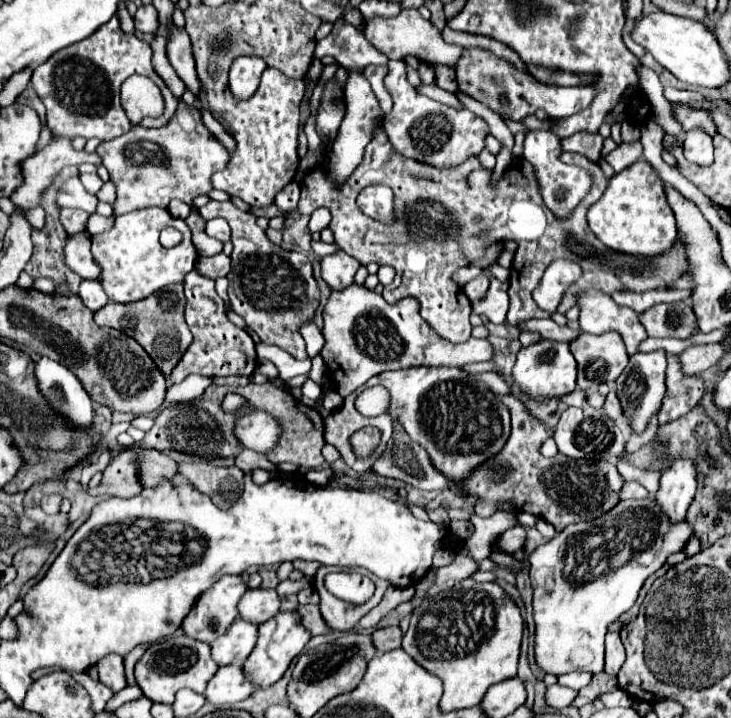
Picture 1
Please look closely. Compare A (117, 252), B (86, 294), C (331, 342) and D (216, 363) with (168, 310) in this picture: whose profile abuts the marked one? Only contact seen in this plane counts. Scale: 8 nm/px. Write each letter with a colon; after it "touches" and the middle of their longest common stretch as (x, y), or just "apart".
A: touches (142, 298)
B: touches (102, 306)
C: apart
D: touches (186, 348)

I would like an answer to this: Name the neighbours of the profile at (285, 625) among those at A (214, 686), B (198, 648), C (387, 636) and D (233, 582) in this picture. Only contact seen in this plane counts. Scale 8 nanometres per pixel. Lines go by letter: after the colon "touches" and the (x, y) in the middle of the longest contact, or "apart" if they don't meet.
A: touches (247, 677)
B: apart
C: apart
D: apart

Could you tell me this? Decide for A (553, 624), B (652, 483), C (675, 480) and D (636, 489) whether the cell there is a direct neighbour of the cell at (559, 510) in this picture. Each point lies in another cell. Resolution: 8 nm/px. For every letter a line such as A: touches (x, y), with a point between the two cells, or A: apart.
A: touches (591, 519)
B: touches (619, 472)
C: apart
D: touches (621, 489)

